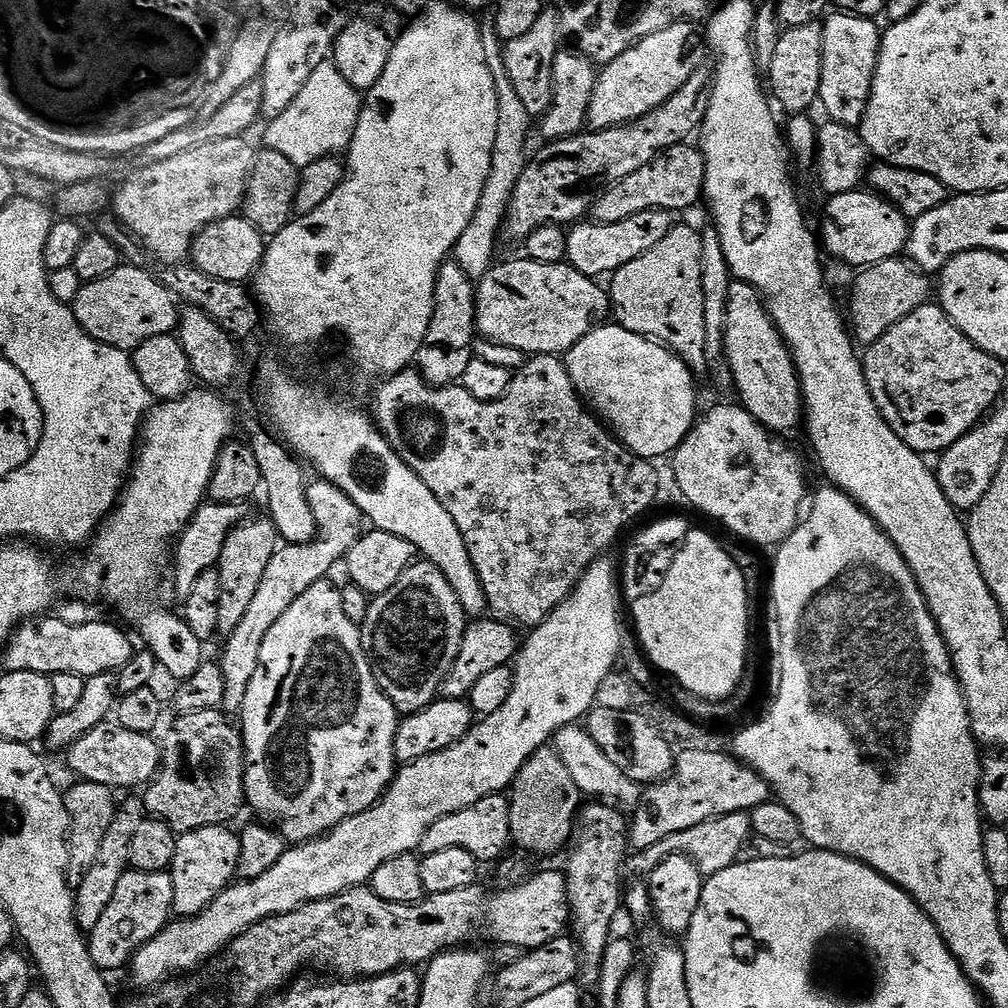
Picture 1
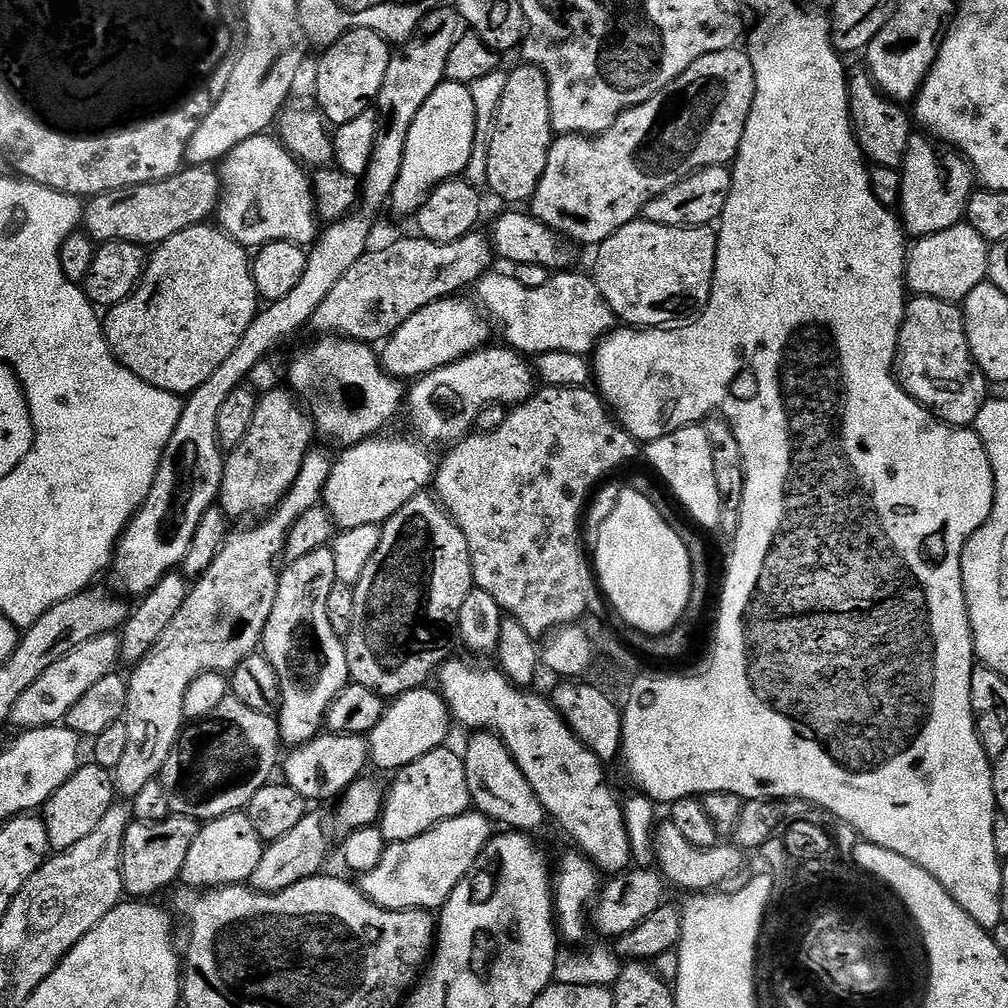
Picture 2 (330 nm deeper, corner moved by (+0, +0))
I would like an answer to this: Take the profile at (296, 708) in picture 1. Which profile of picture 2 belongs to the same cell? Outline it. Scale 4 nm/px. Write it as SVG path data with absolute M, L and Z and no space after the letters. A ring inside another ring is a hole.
M331 547L319 548L306 558L291 561L280 573L278 598L274 600L274 610L270 612L270 622L266 622L266 630L262 641L262 654L274 666L280 679L280 706L278 723L280 738L285 745L299 746L309 744L315 736L321 735L326 724L328 707L341 690L348 687L348 663L346 662L345 641L330 626L330 617L326 610L326 602L330 599L330 590L338 582L334 574L334 554Z

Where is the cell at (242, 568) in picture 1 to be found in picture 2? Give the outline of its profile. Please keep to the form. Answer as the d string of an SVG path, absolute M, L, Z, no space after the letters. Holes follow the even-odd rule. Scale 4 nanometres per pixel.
M291 391L266 392L257 399L254 422L250 422L246 438L227 453L224 462L218 504L229 521L244 520L247 516L263 518L275 512L302 470L304 459L313 447L312 436L312 417Z

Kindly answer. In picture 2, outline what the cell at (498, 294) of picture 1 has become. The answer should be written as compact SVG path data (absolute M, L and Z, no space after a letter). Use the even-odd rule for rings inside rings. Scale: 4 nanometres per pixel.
M464 298L435 300L430 306L420 308L410 318L406 318L406 322L402 322L400 329L388 337L383 345L384 370L397 378L419 378L485 347L489 343L489 321L485 313L475 303L467 304L460 299Z

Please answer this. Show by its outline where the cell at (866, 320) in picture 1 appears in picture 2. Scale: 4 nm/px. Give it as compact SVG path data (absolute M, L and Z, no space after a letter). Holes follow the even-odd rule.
M966 222L950 226L950 230L938 230L938 234L921 236L911 245L908 265L904 267L907 291L918 296L962 302L970 294L970 290L974 290L974 286L985 283L988 275L989 251L989 241L984 240L982 234L978 234L978 230L974 230L974 226L970 226Z

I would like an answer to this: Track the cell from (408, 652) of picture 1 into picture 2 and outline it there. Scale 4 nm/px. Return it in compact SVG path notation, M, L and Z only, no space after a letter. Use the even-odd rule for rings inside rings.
M435 495L415 496L413 500L406 502L406 506L402 506L402 510L398 510L389 520L385 520L382 527L384 530L382 542L378 546L378 550L374 550L374 558L370 558L366 570L362 570L362 578L354 586L354 626L350 626L350 634L346 637L344 649L351 683L366 686L366 690L374 690L385 698L395 698L415 688L425 687L429 683L428 679L431 676L433 679L439 673L440 667L453 655L452 640L454 644L454 633L460 622L462 602L466 602L466 598L473 595L474 581L472 578L472 555L470 546L466 542L466 534L462 534L462 530L444 511Z

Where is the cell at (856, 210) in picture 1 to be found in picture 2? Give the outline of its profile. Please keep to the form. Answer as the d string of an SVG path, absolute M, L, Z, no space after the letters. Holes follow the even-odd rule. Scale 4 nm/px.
M914 134L908 143L900 181L898 216L909 237L938 234L938 230L950 230L950 226L965 219L968 200L974 191L974 173L961 153L937 146L927 135Z

